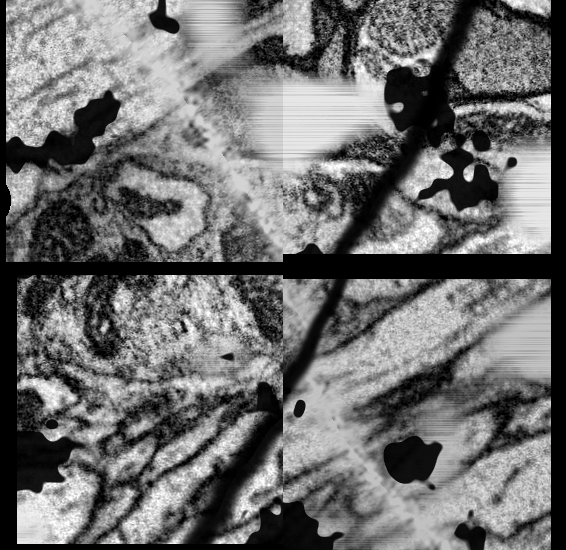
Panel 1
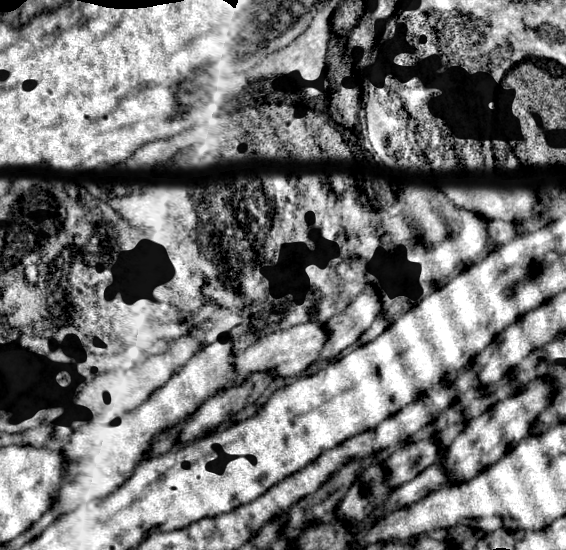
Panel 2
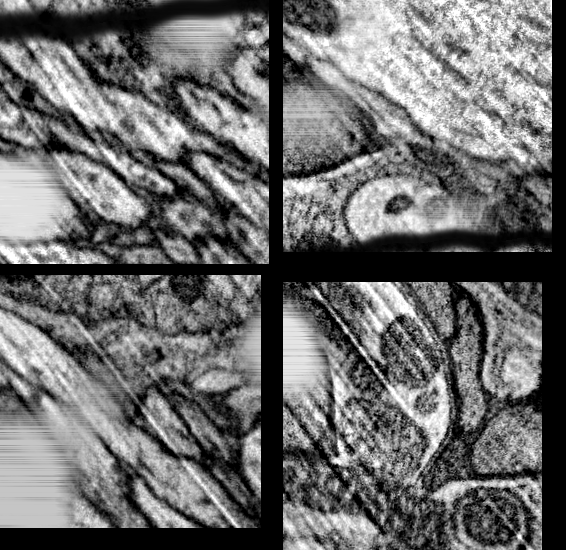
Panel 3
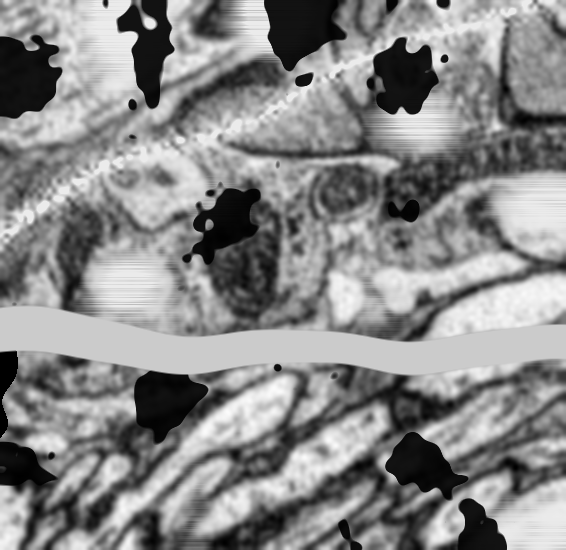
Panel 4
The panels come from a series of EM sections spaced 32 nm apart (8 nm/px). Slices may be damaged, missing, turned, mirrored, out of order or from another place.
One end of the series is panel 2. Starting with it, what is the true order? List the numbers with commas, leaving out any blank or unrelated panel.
2, 1, 4, 3

